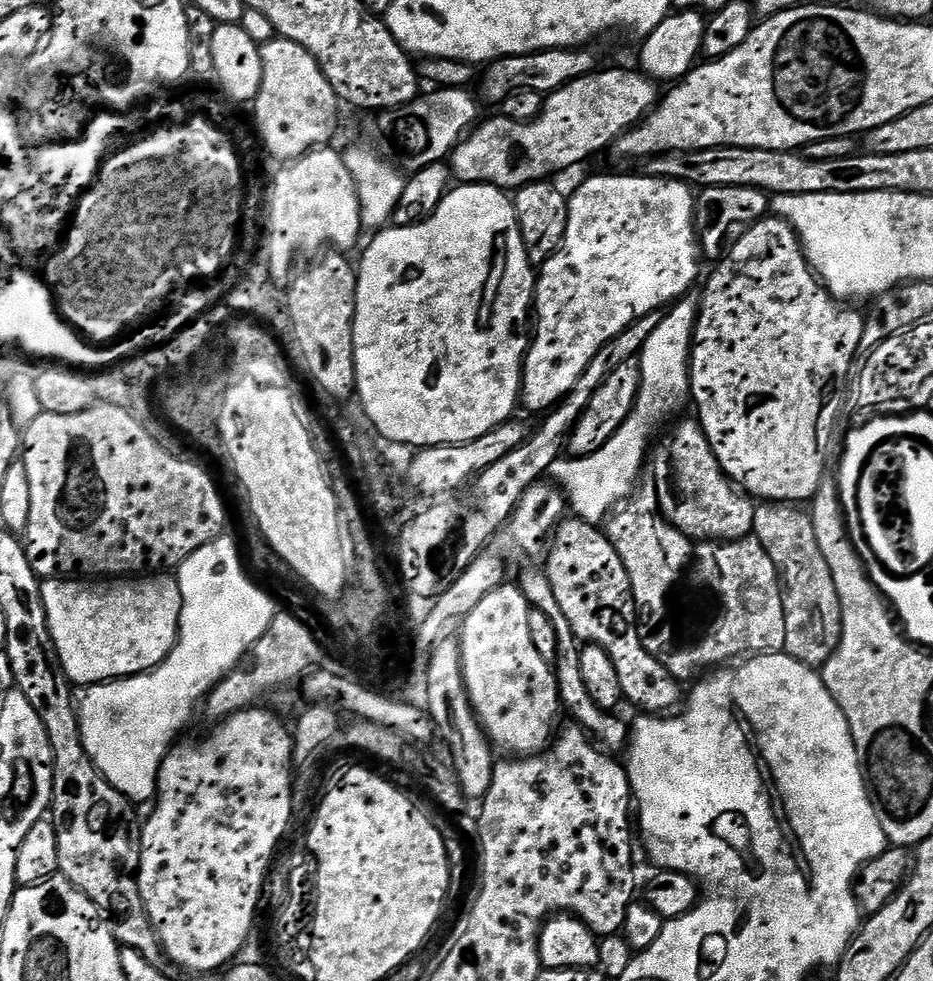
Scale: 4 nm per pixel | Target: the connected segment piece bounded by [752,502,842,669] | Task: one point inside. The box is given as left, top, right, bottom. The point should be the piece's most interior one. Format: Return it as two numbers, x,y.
813,616

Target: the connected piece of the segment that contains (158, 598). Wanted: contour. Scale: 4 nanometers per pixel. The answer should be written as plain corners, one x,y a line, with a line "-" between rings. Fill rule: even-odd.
144,574
139,578
48,578
40,585
42,602
46,610
46,618
50,626
50,634
54,638
56,653
60,659
66,678
73,685
87,686
104,684
108,680
123,680
126,676
137,676
139,672
149,672
156,668
170,654
180,633
180,615
182,614
182,590
179,579
172,574

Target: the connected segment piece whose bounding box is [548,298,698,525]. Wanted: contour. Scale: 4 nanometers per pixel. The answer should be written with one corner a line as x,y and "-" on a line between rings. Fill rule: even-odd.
681,298
675,301
665,311
661,325
650,334
650,338
646,338
646,346
638,357
640,395
634,402
632,413
628,415
626,422
622,422
614,438
610,438
610,442
606,442
606,446
602,446
602,450
594,454
561,458
550,466
548,476
558,485
564,494
567,507
571,511
573,508
576,511
573,513
579,519
599,525
617,505
627,501
641,479
640,467
644,464
644,455
647,452
649,455
650,452
648,439
667,420
675,421
681,415
679,412
684,407
689,407
692,391
692,332
696,329
697,311
698,304
695,299

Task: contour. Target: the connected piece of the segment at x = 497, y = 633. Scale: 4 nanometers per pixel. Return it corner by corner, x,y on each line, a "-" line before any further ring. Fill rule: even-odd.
505,582
470,610
458,635
464,685
472,710
489,741
504,751
501,753
516,758
535,756
549,747
558,728
556,719
562,716
553,665
538,654
530,638
531,613
528,599
519,587

